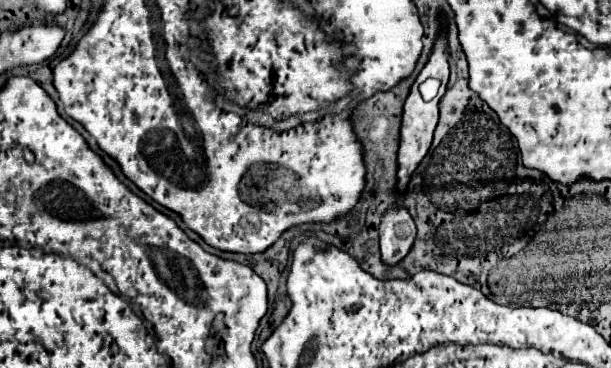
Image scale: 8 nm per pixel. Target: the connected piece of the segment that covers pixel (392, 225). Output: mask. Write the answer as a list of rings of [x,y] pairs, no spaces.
[[[390,207],[380,223],[380,253],[384,265],[398,265],[416,241],[416,225],[406,207]]]

